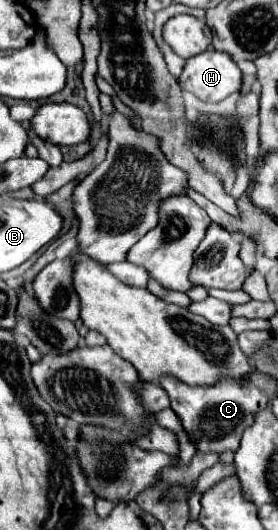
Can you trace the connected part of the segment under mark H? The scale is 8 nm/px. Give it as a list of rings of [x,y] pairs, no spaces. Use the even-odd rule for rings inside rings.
[[[205,51],[187,59],[179,85],[201,101],[223,101],[241,91],[241,69],[223,51]]]

